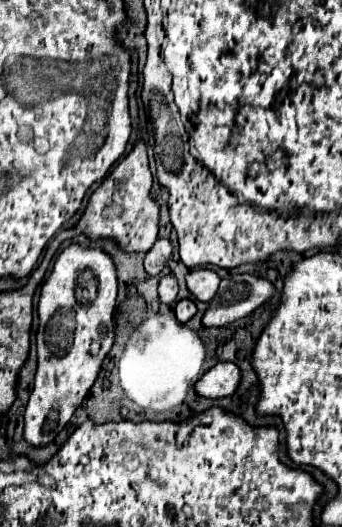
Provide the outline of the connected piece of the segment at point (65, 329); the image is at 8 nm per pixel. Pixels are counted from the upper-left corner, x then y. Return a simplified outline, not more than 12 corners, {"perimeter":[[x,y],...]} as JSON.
{"perimeter":[[72,243],[38,303],[24,439],[54,441],[114,345],[116,263]]}

